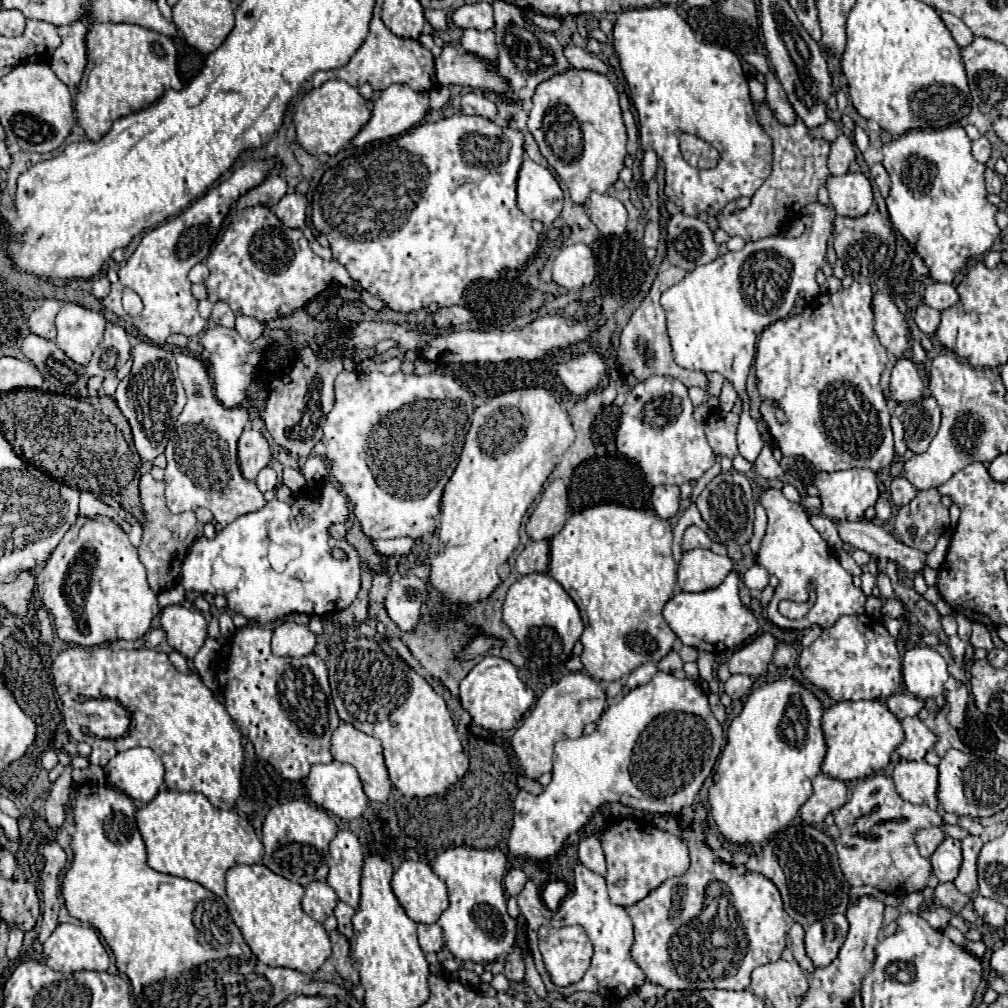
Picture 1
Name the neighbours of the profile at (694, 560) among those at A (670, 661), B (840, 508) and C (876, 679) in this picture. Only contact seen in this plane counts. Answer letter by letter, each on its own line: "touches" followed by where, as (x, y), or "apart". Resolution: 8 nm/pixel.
A: apart
B: apart
C: apart

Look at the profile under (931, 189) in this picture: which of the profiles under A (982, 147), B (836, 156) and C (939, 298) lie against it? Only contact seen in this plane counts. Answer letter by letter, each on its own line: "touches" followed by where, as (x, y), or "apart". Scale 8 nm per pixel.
A: touches (973, 155)
B: apart
C: touches (939, 282)

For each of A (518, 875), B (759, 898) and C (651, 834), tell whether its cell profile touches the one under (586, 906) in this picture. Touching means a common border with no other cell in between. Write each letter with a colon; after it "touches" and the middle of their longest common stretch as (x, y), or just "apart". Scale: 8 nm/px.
A: touches (523, 887)
B: touches (633, 945)
C: touches (609, 897)

